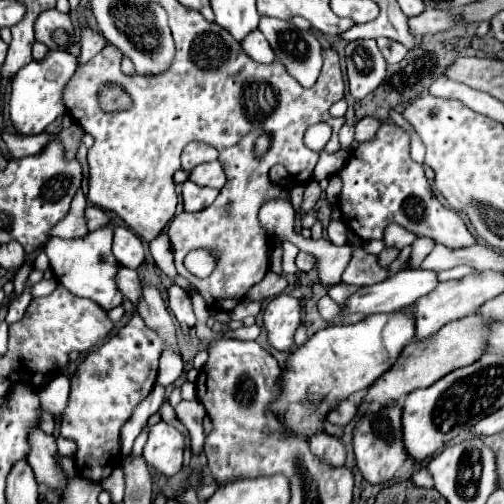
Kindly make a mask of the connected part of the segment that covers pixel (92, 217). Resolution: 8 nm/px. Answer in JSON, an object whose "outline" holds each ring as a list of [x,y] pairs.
{"outline":[[[87,205],[85,209],[85,221],[87,221],[87,227],[89,231],[95,231],[99,227],[103,227],[105,223],[111,223],[111,217],[107,215],[107,211],[95,207],[95,205]]]}

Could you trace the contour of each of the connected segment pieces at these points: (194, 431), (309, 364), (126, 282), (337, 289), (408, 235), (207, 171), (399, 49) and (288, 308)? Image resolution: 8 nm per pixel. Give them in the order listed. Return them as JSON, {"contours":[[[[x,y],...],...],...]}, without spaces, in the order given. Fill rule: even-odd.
{"contours":[[[[193,399],[193,401],[181,401],[175,407],[177,419],[185,425],[185,429],[191,433],[191,451],[195,457],[199,457],[203,453],[203,445],[205,445],[205,431],[203,431],[203,417],[205,417],[205,409],[201,405],[201,401]]],[[[411,311],[367,315],[355,325],[329,325],[317,331],[303,347],[297,347],[289,355],[281,377],[281,399],[273,405],[275,413],[291,431],[299,431],[307,437],[323,431],[327,411],[337,401],[375,383],[385,371],[391,369],[405,345],[413,339],[415,317]],[[307,399],[313,407],[307,407]]],[[[123,267],[123,269],[119,271],[117,285],[119,285],[119,291],[137,307],[139,301],[141,301],[141,295],[143,295],[143,289],[141,289],[141,281],[139,281],[137,271]]],[[[337,283],[337,285],[333,285],[327,293],[329,293],[329,297],[331,299],[335,299],[335,303],[337,305],[345,305],[345,301],[353,295],[353,293],[357,293],[361,287],[355,287],[355,285],[347,285],[347,283]]],[[[395,223],[385,229],[385,237],[383,237],[387,247],[397,247],[397,249],[403,249],[405,245],[411,245],[415,239],[417,239],[417,235],[413,235],[411,231],[407,231],[405,227],[395,225]]],[[[219,161],[201,163],[201,165],[197,165],[189,173],[189,179],[195,181],[197,185],[205,185],[205,187],[213,187],[213,189],[223,189],[223,185],[225,185],[225,171],[223,171]]],[[[379,37],[377,45],[379,45],[387,63],[399,63],[407,55],[407,49],[401,43],[397,43],[393,39],[387,39],[387,37]]],[[[277,295],[267,303],[263,323],[271,347],[275,347],[277,351],[293,347],[293,335],[301,325],[301,313],[303,313],[301,301],[291,295]]]]}

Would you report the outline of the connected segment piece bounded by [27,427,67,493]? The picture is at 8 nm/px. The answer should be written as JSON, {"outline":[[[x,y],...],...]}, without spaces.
{"outline":[[[33,429],[29,433],[29,455],[27,455],[27,463],[31,465],[37,483],[39,485],[47,485],[51,489],[57,489],[59,493],[63,493],[67,479],[61,473],[61,469],[57,467],[57,445],[55,445],[55,437],[45,435],[41,429]]]}

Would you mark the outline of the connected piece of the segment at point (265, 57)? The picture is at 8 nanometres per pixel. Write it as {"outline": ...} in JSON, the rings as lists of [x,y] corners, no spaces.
{"outline":[[[259,29],[251,31],[251,33],[243,39],[241,45],[243,45],[245,53],[247,53],[251,59],[259,61],[259,63],[271,63],[271,61],[275,59],[271,45],[267,45],[267,39],[263,37],[263,33],[259,33]]]}

